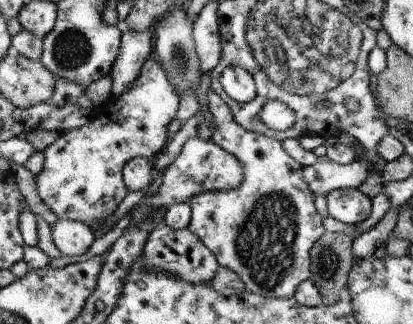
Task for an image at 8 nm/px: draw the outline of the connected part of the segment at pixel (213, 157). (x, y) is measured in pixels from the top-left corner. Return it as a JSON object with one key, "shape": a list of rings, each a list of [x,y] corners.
{"shape":[[[198,136],[187,140],[181,148],[181,153],[165,168],[158,190],[151,197],[143,198],[131,212],[130,224],[136,225],[140,221],[146,221],[157,209],[167,211],[173,204],[190,204],[191,198],[199,194],[235,189],[243,181],[243,170],[243,164],[220,145],[206,142]]]}

